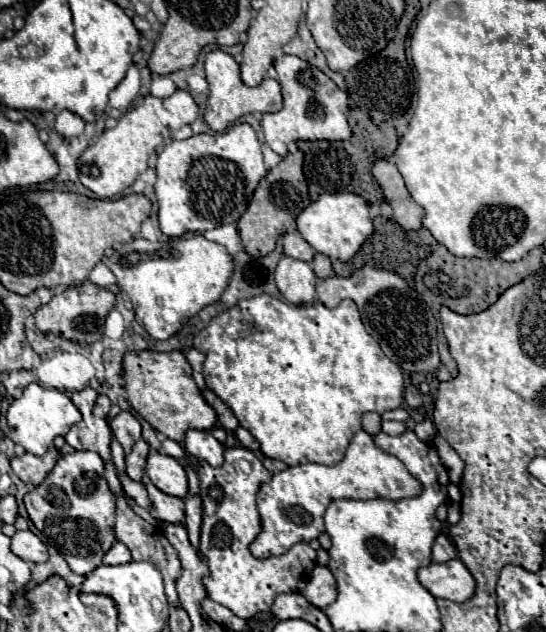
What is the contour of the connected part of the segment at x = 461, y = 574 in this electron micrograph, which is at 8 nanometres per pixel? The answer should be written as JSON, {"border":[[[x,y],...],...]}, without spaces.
{"border":[[[452,559],[448,563],[432,563],[418,569],[418,581],[434,597],[442,597],[454,603],[468,601],[476,591],[476,581],[460,559]]]}

